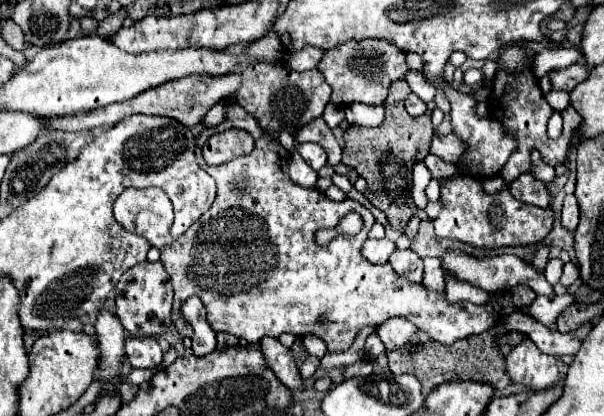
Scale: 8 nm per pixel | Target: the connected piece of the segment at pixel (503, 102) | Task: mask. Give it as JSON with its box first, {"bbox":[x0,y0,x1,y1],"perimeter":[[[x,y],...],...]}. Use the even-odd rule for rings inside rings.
{"bbox":[488,47,582,187],"perimeter":[[[508,47],[500,59],[498,59],[498,71],[494,75],[494,81],[492,81],[492,93],[488,97],[488,111],[490,111],[490,117],[500,121],[504,125],[504,131],[516,141],[516,149],[512,151],[508,163],[492,177],[500,177],[508,187],[512,181],[516,181],[522,173],[532,173],[532,161],[530,161],[530,149],[538,149],[540,151],[540,157],[544,159],[544,163],[556,167],[558,163],[564,163],[566,161],[566,153],[568,153],[568,147],[570,147],[570,139],[574,137],[574,133],[578,133],[580,125],[582,125],[582,117],[580,113],[568,105],[564,111],[560,111],[562,119],[564,119],[564,131],[560,135],[558,141],[550,141],[548,135],[546,135],[546,125],[548,125],[548,119],[552,117],[552,113],[556,113],[546,97],[540,93],[538,97],[538,85],[536,85],[536,79],[532,75],[532,69],[530,69],[530,63],[532,63],[532,53],[534,51],[528,51],[524,47]]]}

